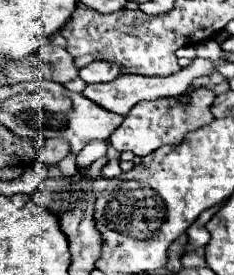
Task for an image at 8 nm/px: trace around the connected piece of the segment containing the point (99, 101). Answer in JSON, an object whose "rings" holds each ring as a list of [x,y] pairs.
{"rings":[[[195,58],[191,66],[181,68],[181,72],[169,76],[169,78],[141,78],[141,76],[129,76],[129,74],[121,74],[117,80],[109,82],[109,84],[89,84],[85,86],[85,90],[81,92],[85,98],[93,100],[97,106],[115,112],[115,114],[127,114],[137,102],[143,100],[157,100],[157,98],[165,98],[165,96],[177,96],[181,92],[185,92],[189,88],[189,82],[197,76],[203,74],[211,74],[211,70],[215,70],[215,66],[209,60],[203,58]]]}

